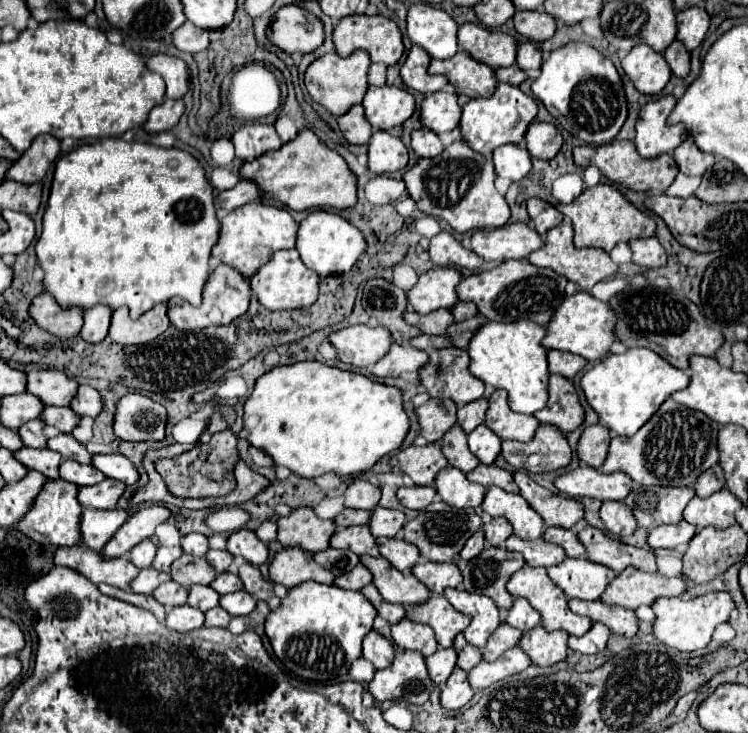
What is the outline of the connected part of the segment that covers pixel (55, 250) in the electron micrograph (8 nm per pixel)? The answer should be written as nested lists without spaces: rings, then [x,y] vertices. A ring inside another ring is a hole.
[[[100,139],[94,145],[84,145],[68,155],[64,155],[56,163],[54,171],[54,183],[48,199],[48,207],[44,213],[44,225],[42,225],[42,235],[36,243],[36,255],[40,267],[46,271],[44,277],[44,287],[48,293],[56,297],[56,301],[62,307],[80,307],[80,309],[90,309],[96,303],[110,305],[112,309],[118,309],[126,305],[130,309],[130,317],[138,319],[142,313],[152,309],[158,303],[166,303],[172,297],[182,297],[184,301],[192,305],[200,305],[202,301],[202,289],[208,281],[208,259],[212,247],[218,243],[220,235],[220,221],[216,217],[216,205],[214,205],[214,195],[212,195],[212,185],[206,179],[206,171],[200,165],[200,161],[190,155],[188,151],[182,149],[164,149],[156,147],[152,143],[126,143],[124,139]]]

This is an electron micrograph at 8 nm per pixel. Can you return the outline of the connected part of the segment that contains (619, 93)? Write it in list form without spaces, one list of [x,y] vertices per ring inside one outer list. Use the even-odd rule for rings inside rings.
[[[568,43],[556,51],[552,51],[544,63],[542,63],[542,75],[532,83],[532,93],[536,99],[544,103],[544,107],[550,111],[550,115],[568,131],[572,131],[574,137],[580,141],[602,141],[602,143],[588,143],[588,145],[604,145],[610,143],[618,131],[622,129],[626,117],[628,117],[628,103],[626,93],[622,87],[622,79],[614,67],[614,63],[604,57],[600,51],[590,47],[588,43]]]

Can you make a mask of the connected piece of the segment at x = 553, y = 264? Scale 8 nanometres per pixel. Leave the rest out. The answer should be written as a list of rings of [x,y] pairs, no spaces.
[[[562,223],[554,229],[550,229],[544,237],[544,247],[530,253],[528,261],[536,267],[550,267],[554,273],[566,277],[568,281],[576,283],[582,291],[590,291],[598,281],[604,281],[616,273],[616,263],[610,259],[610,255],[602,249],[576,249],[572,245],[572,225]]]

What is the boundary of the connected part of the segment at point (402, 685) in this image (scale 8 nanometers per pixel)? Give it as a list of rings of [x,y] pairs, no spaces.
[[[396,651],[392,665],[376,671],[368,683],[368,691],[376,701],[406,701],[410,705],[426,703],[430,689],[432,681],[418,651]]]

